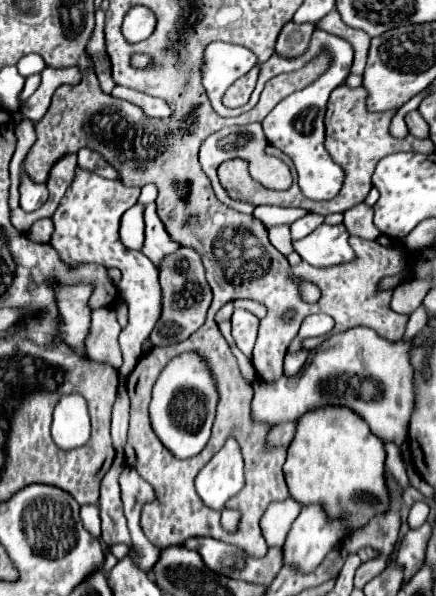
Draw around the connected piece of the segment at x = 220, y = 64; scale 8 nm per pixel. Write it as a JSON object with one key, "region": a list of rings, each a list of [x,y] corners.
{"region":[[[210,43],[204,51],[204,65],[202,65],[202,77],[204,77],[204,89],[212,101],[212,107],[222,117],[234,117],[244,111],[248,111],[248,103],[236,109],[230,109],[222,103],[222,97],[226,89],[232,85],[236,69],[236,45],[232,43]]]}

